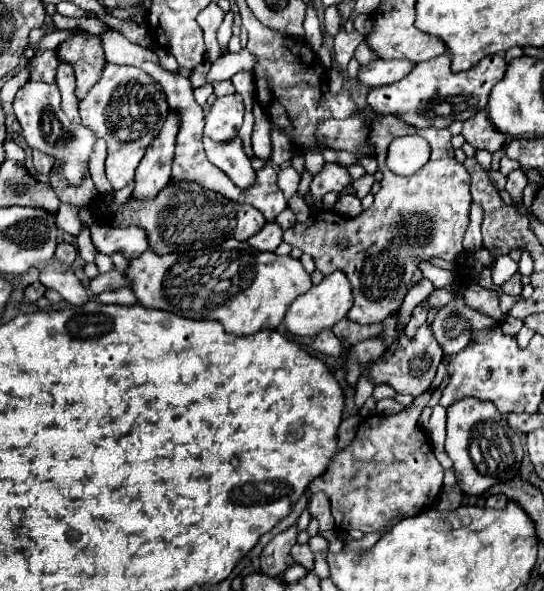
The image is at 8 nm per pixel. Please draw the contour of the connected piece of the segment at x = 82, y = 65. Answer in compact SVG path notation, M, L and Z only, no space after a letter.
M72 35L58 47L58 57L72 63L76 73L76 97L82 97L100 77L106 63L100 39L96 35Z

